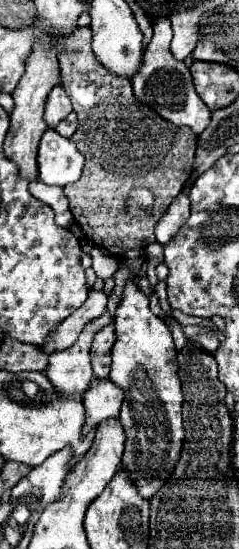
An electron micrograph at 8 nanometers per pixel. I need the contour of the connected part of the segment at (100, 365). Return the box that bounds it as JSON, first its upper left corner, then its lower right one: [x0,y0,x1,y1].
[92,325,116,379]

